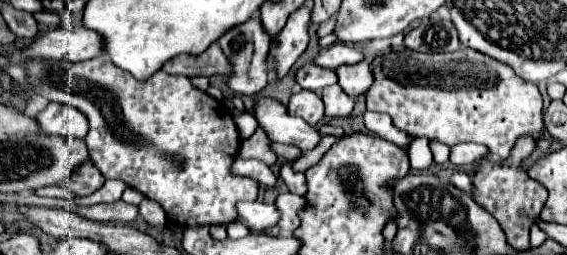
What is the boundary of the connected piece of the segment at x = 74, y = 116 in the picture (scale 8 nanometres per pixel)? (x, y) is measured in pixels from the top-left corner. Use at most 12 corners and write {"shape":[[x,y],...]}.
{"shape":[[49,103],[35,115],[39,131],[83,139],[79,109]]}

